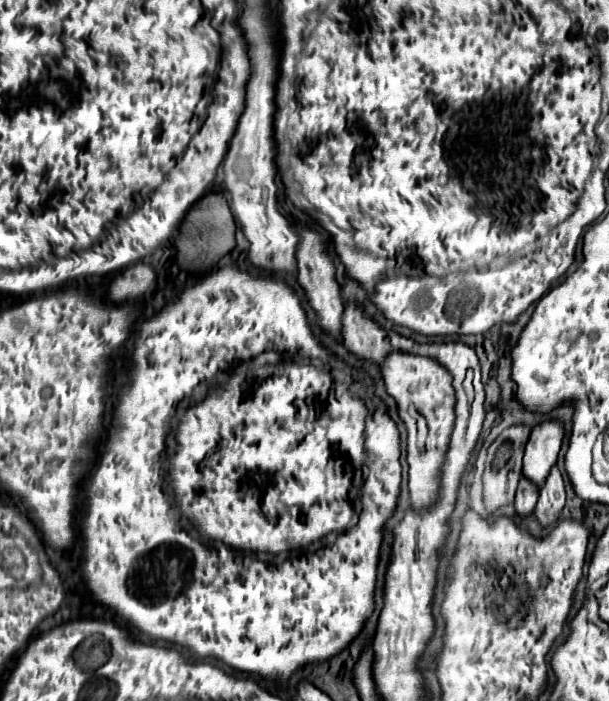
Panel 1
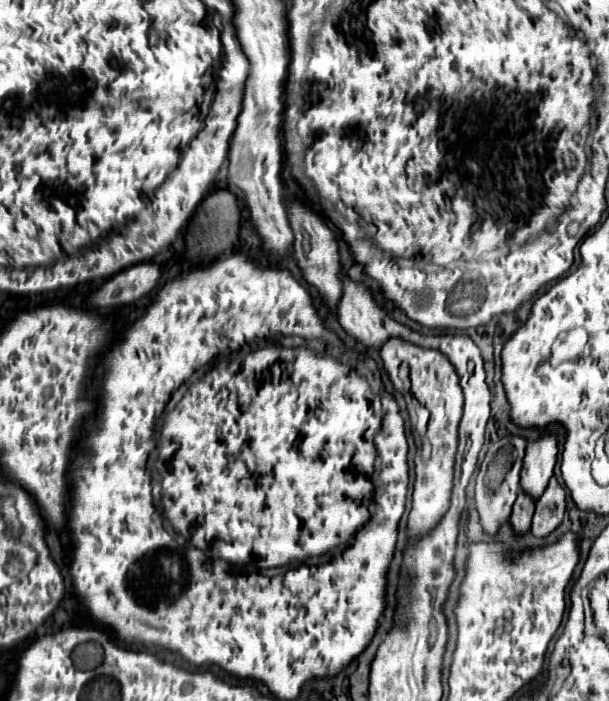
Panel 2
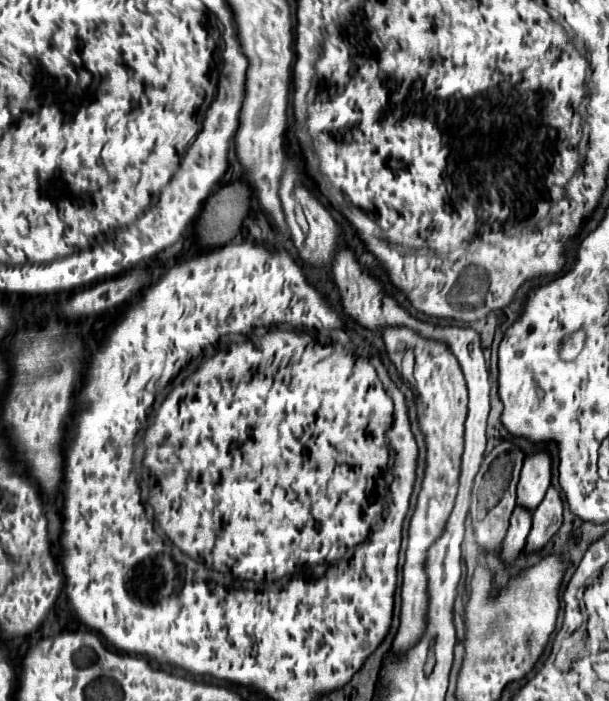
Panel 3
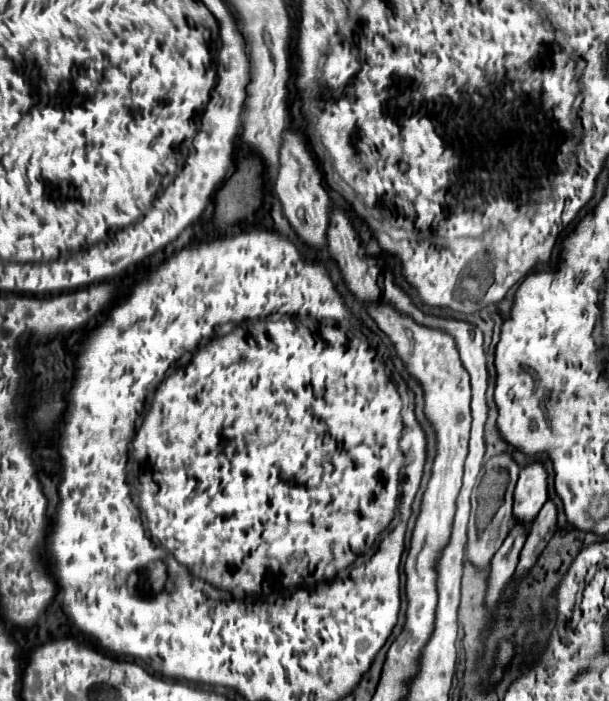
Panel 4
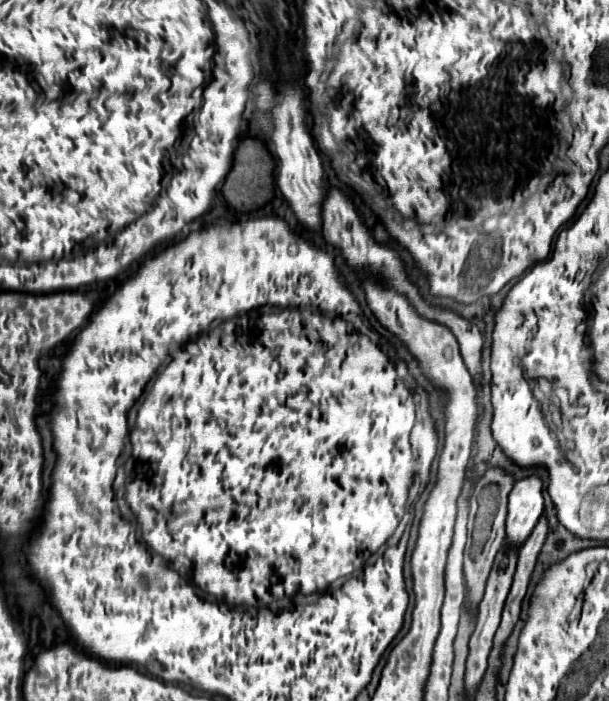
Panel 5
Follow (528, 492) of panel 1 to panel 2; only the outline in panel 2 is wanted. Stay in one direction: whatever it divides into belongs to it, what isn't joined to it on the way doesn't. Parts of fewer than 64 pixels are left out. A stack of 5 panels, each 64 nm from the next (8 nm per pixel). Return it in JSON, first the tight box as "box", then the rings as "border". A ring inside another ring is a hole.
{"box":[510,492,534,538],"border":[[[520,492],[516,502],[514,502],[512,516],[510,516],[510,524],[512,524],[512,530],[514,530],[516,538],[522,538],[530,530],[532,514],[534,514],[534,500],[528,494]]]}

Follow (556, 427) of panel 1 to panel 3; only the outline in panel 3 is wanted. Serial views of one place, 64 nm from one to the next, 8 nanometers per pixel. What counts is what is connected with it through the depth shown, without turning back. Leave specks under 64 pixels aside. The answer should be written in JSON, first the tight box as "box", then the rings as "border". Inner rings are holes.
{"box":[516,452,552,512],"border":[[[536,452],[524,460],[516,494],[518,506],[526,506],[526,510],[530,512],[538,508],[538,504],[546,496],[546,490],[550,488],[550,468],[552,462],[546,452]]]}

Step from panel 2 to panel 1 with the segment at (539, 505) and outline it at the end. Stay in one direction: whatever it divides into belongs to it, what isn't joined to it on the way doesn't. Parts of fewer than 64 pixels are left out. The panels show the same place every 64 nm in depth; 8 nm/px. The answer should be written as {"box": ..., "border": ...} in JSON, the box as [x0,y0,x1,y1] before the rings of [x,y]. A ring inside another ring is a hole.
{"box":[534,466,566,526],"border":[[[554,466],[550,476],[546,478],[542,490],[540,490],[540,498],[538,498],[538,504],[536,504],[536,510],[534,510],[538,524],[540,526],[554,524],[560,518],[564,504],[566,504],[564,480],[562,480],[560,470]]]}

